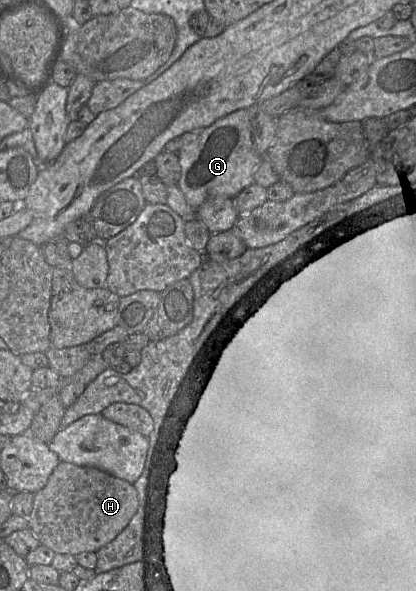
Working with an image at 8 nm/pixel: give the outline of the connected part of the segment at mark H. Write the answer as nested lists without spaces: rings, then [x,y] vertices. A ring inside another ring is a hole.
[[[60,461],[46,485],[34,493],[29,528],[40,544],[57,554],[97,552],[129,524],[139,506],[134,485],[95,468]]]

